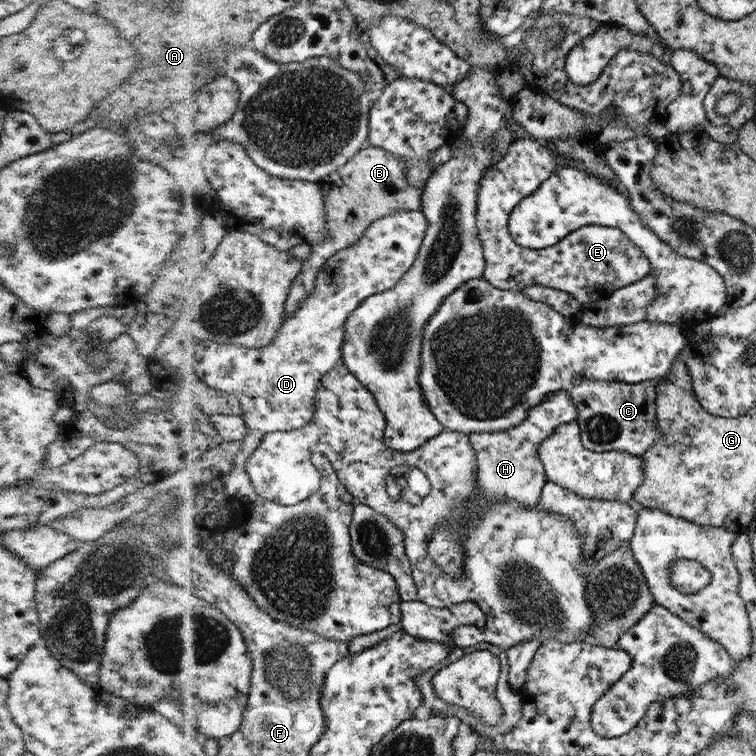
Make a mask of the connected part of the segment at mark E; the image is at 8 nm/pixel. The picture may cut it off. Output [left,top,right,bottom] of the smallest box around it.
[478,137,651,305]

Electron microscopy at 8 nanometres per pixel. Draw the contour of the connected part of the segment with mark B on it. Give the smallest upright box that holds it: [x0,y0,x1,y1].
[287,148,426,316]

